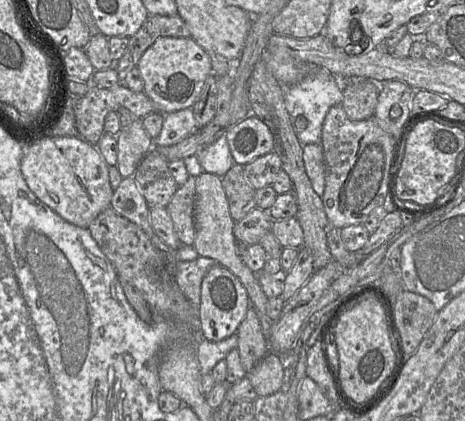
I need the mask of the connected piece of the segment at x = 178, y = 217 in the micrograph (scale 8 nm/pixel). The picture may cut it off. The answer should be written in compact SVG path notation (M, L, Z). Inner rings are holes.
M189 175L187 181L178 187L166 206L181 243L189 246L193 245L195 238L193 217L195 181L196 177Z

